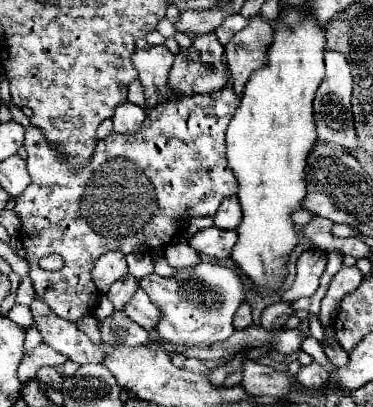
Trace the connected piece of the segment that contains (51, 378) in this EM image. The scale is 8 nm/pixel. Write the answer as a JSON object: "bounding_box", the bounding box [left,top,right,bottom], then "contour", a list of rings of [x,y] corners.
{"bounding_box":[37,367,63,389],"contour":[[[43,367],[43,369],[39,369],[39,371],[37,371],[37,379],[39,379],[41,383],[53,385],[55,389],[61,389],[61,385],[63,385],[63,377],[59,375],[59,371],[57,371],[55,367]]]}

